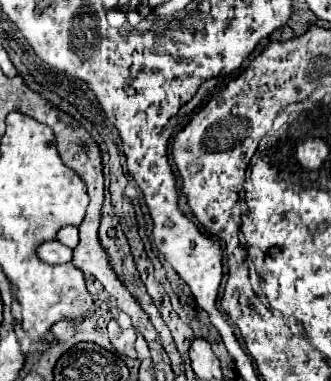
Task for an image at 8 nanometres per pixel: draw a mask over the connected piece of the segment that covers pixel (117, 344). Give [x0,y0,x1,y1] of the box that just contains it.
[108,320,136,358]

